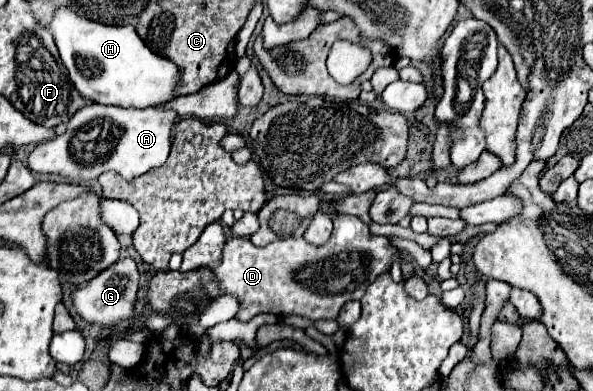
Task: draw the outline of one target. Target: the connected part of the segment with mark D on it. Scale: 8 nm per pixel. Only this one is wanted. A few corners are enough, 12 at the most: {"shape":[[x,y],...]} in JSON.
{"shape":[[359,217],[331,239],[229,237],[209,297],[331,321],[403,255]]}

